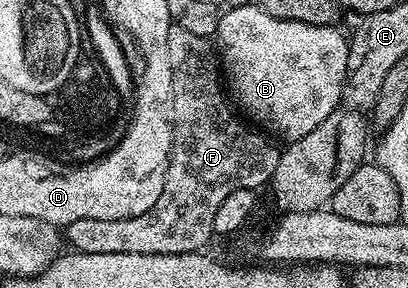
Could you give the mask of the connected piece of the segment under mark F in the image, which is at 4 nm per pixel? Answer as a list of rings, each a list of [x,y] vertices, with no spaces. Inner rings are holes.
[[[173,25],[167,37],[167,57],[171,57],[173,86],[173,148],[163,193],[159,193],[159,201],[139,217],[119,221],[71,221],[71,225],[63,229],[63,239],[68,246],[69,243],[73,246],[70,248],[76,254],[178,255],[201,251],[209,239],[214,238],[215,212],[223,197],[240,187],[264,188],[273,178],[281,157],[278,144],[248,122],[240,123],[233,116],[234,108],[223,86],[214,44],[208,38]]]

